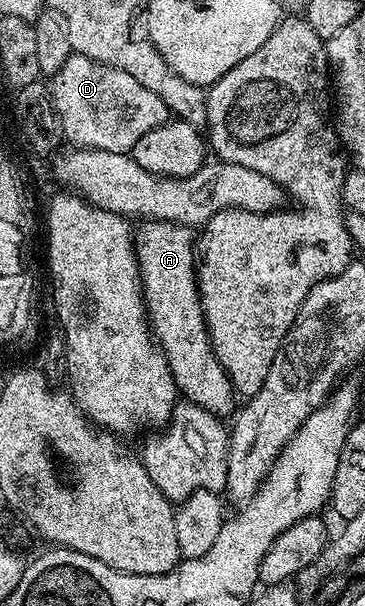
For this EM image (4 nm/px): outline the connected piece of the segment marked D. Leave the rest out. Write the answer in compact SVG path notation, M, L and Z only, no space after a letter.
M73 53L53 79L53 98L63 126L63 137L76 148L129 153L145 133L168 122L167 106L157 93L149 93L149 89L129 77L129 73L101 65L84 55Z

